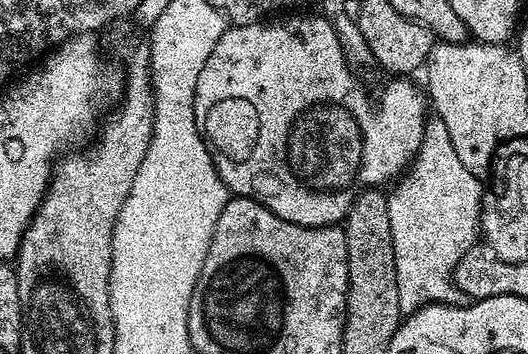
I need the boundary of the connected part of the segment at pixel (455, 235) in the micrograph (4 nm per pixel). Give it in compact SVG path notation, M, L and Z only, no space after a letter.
M438 117L430 118L411 170L392 188L394 191L388 192L402 316L412 315L426 303L469 306L470 297L455 285L453 270L459 265L463 253L467 253L467 249L475 246L479 239L483 198L480 181L459 161L443 121Z

